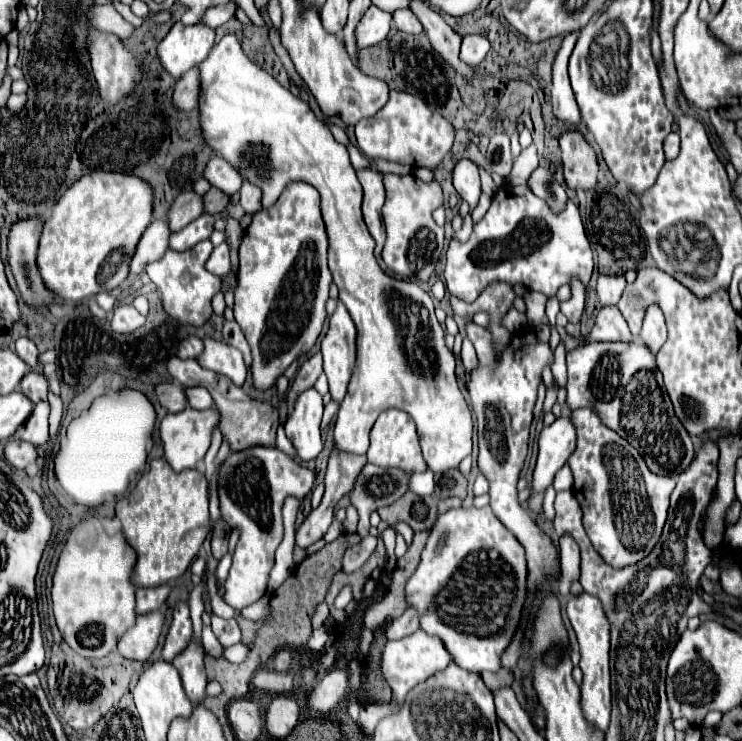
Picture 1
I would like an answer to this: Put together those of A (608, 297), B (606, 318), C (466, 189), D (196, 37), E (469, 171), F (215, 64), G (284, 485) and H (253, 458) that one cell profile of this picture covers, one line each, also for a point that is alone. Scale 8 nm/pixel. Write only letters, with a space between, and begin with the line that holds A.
A
B
C E
D
F
G H

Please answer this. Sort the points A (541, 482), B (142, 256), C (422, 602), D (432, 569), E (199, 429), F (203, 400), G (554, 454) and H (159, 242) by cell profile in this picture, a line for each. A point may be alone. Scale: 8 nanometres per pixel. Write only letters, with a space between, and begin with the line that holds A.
A G
B H
C D
E
F

